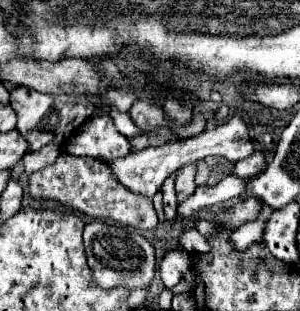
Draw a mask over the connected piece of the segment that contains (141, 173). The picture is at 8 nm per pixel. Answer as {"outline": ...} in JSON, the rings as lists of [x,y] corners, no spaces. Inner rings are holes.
{"outline":[[[232,115],[232,117],[228,117],[226,123],[218,123],[214,129],[204,129],[200,135],[196,135],[192,139],[174,141],[174,143],[164,145],[164,147],[146,147],[146,149],[130,153],[126,157],[108,161],[108,165],[114,169],[116,179],[124,187],[128,187],[128,189],[132,189],[132,191],[136,191],[140,195],[152,197],[162,187],[164,179],[172,171],[176,171],[178,167],[182,167],[186,163],[194,163],[194,161],[210,157],[210,155],[218,155],[218,157],[224,157],[230,163],[236,163],[238,159],[244,159],[244,157],[248,157],[252,153],[254,153],[254,143],[248,137],[246,121],[240,115]]]}

